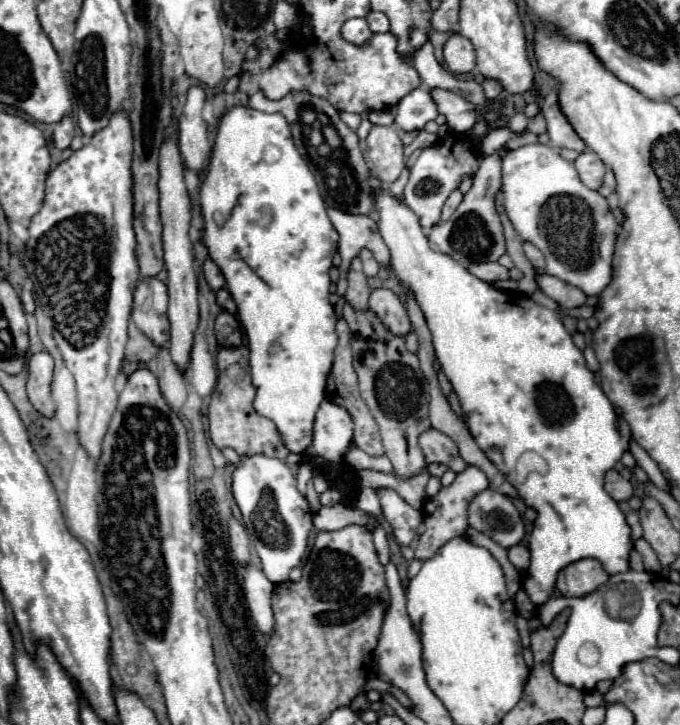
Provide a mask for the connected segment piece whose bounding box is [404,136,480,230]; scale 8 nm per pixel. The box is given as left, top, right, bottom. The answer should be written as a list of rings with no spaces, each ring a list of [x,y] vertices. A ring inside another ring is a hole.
[[[448,136],[446,142],[438,142],[422,150],[418,160],[410,168],[410,180],[404,188],[404,202],[418,216],[424,230],[440,222],[440,210],[446,196],[460,186],[464,174],[474,174],[478,170],[478,162],[480,158],[476,158],[474,144],[466,136],[462,136],[462,140],[458,140],[458,136]]]

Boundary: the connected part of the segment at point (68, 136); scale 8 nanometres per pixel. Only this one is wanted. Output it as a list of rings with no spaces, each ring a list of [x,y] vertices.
[[[66,116],[66,118],[60,120],[58,124],[54,124],[54,134],[52,134],[52,138],[54,138],[56,148],[60,148],[60,150],[68,148],[74,136],[76,136],[76,128],[74,128],[70,116]]]

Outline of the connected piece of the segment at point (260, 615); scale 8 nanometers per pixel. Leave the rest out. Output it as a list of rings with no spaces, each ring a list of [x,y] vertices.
[[[246,566],[244,568],[244,584],[242,584],[246,606],[250,616],[260,632],[266,636],[274,634],[274,614],[270,606],[270,596],[274,584],[264,576],[260,568]]]

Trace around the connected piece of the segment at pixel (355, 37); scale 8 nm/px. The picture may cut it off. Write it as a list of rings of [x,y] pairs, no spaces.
[[[350,18],[342,26],[342,38],[352,44],[364,44],[372,36],[366,18]]]

